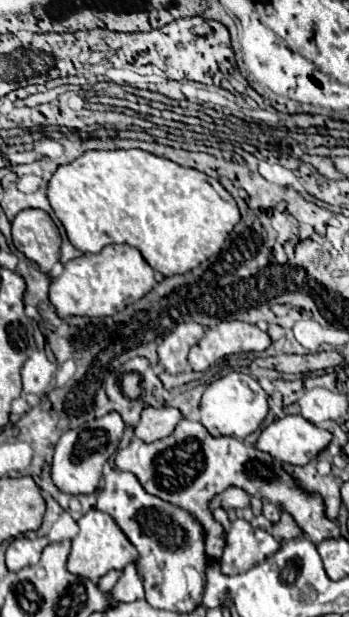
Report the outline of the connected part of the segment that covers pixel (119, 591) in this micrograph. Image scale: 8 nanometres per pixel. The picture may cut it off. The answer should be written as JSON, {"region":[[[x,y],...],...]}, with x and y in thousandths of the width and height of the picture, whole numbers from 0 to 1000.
{"region":[[[367,914],[355,921],[350,937],[327,950],[321,969],[327,972],[401,972],[401,969],[413,969],[413,950],[407,950],[407,937],[395,930],[390,914]]]}

